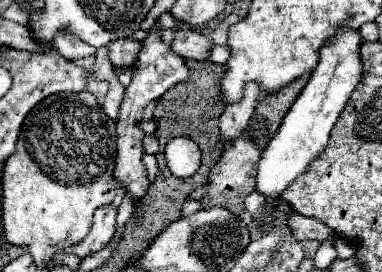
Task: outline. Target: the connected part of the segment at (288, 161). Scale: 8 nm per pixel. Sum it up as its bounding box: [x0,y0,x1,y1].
[255,30,361,200]

